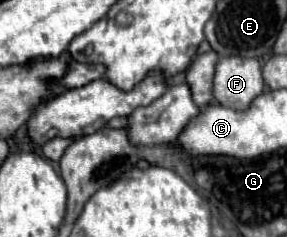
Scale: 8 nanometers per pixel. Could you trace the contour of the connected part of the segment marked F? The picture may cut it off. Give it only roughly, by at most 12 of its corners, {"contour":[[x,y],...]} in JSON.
{"contour":[[218,58],[214,100],[244,110],[262,94],[254,58]]}

